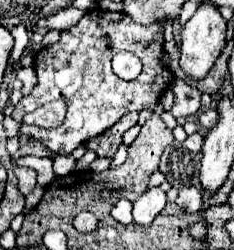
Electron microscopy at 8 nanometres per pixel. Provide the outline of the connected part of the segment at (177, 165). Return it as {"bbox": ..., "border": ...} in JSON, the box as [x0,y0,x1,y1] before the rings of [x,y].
{"bbox":[159,132,203,190],"border":[[[195,132],[185,142],[177,142],[163,152],[159,172],[165,174],[173,188],[183,190],[187,186],[199,186],[197,172],[201,166],[201,144],[203,136]]]}

